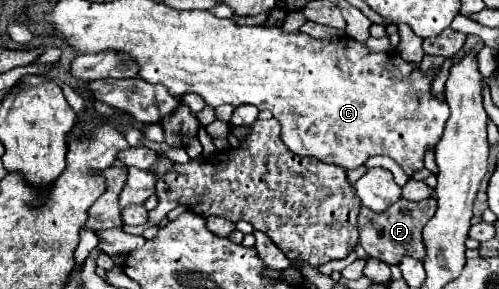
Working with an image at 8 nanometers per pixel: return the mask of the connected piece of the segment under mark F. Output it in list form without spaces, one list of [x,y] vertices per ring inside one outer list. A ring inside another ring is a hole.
[[[400,198],[386,212],[380,212],[380,214],[370,212],[370,208],[362,206],[360,216],[358,216],[360,246],[366,250],[368,256],[380,258],[386,264],[400,264],[404,256],[412,256],[412,258],[424,262],[426,248],[424,248],[422,230],[426,226],[426,222],[434,216],[434,212],[436,212],[434,198],[426,198],[422,202],[410,202],[410,200]]]

